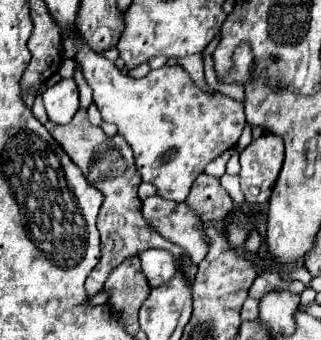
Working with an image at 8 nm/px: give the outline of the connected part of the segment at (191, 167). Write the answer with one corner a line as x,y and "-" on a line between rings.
63,30
61,34
63,34
63,38
75,40
75,50
77,50
75,62
79,62
85,80
93,88
93,102
97,104
103,120
115,124
119,134
131,146
133,156
135,156
135,168
137,168
139,176
143,178
143,182
153,184
157,188
159,196
163,196
167,200
183,202
189,194
191,184
195,182
195,178
199,174
203,174
205,166
213,158
221,156
225,150
229,150
231,146
237,144
237,140
243,132
243,126
245,126
243,104
221,92
213,92
213,94
205,92
191,80
191,76
181,66
163,66
159,70
151,70
141,80
129,78
129,76
121,74
113,62
109,62
101,54
93,52
85,44
85,40
81,40
81,36
77,36
77,30

